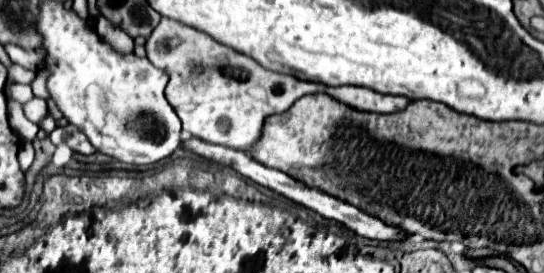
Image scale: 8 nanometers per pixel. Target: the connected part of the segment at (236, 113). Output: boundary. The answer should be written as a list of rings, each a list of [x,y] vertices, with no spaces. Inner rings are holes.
[[[162,18],[162,22],[154,28],[150,38],[146,40],[146,54],[154,66],[170,74],[170,82],[166,86],[166,98],[174,108],[174,112],[178,114],[178,118],[182,120],[184,130],[204,142],[222,144],[244,152],[250,150],[260,140],[268,116],[286,112],[298,98],[306,94],[324,92],[356,110],[380,112],[380,114],[400,112],[410,102],[404,96],[380,94],[370,88],[358,88],[358,86],[330,88],[316,82],[304,82],[288,74],[276,74],[264,70],[256,60],[228,46],[218,44],[204,32],[198,32],[170,18]],[[198,66],[200,66],[200,78],[192,78]]]

